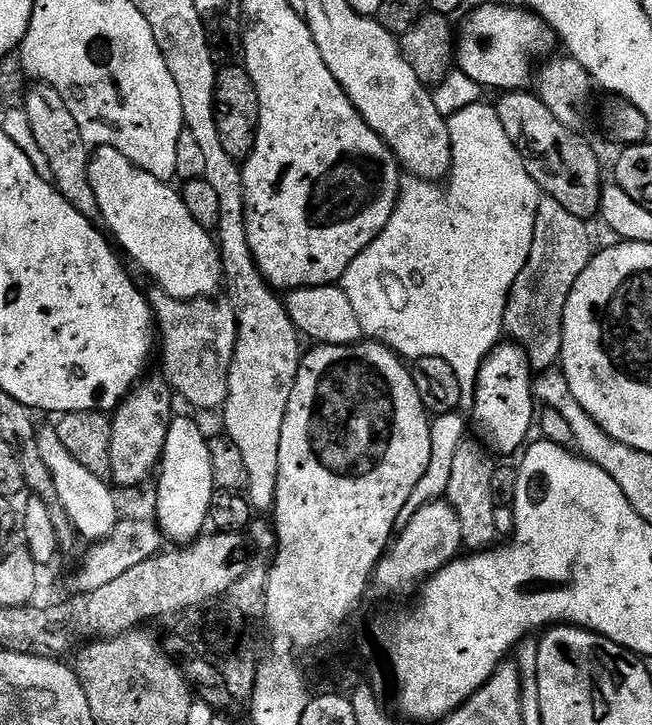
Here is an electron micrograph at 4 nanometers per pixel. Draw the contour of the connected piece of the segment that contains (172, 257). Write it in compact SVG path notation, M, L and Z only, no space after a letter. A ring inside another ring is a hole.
M98 148L91 153L88 177L90 186L94 186L94 198L98 198L98 210L103 227L122 252L124 247L123 255L129 261L136 260L137 266L152 279L151 283L155 287L170 294L170 298L179 300L212 298L221 291L220 250L213 233L207 232L205 228L198 226L198 222L194 222L194 218L190 218L190 210L186 210L183 195L177 189L175 192L171 183L154 178L154 174L146 174L146 170L134 166L134 162L126 158L126 154L113 148Z

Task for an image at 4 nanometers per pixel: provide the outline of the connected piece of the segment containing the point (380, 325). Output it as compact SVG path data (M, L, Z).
M481 102L474 106L466 106L466 110L462 114L463 120L464 148L455 149L452 169L446 177L448 189L440 188L444 186L430 180L401 179L400 197L390 222L386 222L382 234L378 234L378 238L374 238L374 242L370 242L370 246L366 246L366 250L362 254L358 254L358 258L354 258L354 262L350 262L342 281L342 287L346 298L350 298L350 306L354 306L354 314L358 314L358 322L362 326L364 336L369 341L386 345L397 356L408 362L418 358L446 358L446 362L450 362L450 367L454 369L454 374L458 374L458 386L462 386L460 408L471 410L474 406L478 370L482 370L482 362L491 354L492 349L501 343L508 294L512 291L522 266L526 266L528 248L534 246L534 218L538 203L538 189L534 178L530 178L530 174L526 170L519 148L508 137L508 128L502 126L496 109L491 103Z

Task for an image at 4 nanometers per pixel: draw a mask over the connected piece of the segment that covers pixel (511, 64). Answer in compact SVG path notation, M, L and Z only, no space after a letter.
M484 4L476 8L464 20L464 29L458 32L455 37L454 64L459 71L464 72L474 82L480 84L481 89L500 88L499 90L520 90L524 84L533 79L534 64L532 68L532 56L543 57L553 51L554 33L535 12L529 12L523 6L507 8L504 4Z

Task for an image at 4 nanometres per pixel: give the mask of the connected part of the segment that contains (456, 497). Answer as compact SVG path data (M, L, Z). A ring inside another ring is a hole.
M465 438L458 446L458 451L454 453L446 499L458 514L458 522L462 522L465 549L483 550L497 543L498 505L494 502L494 474L497 467L497 461L492 453L475 438Z

